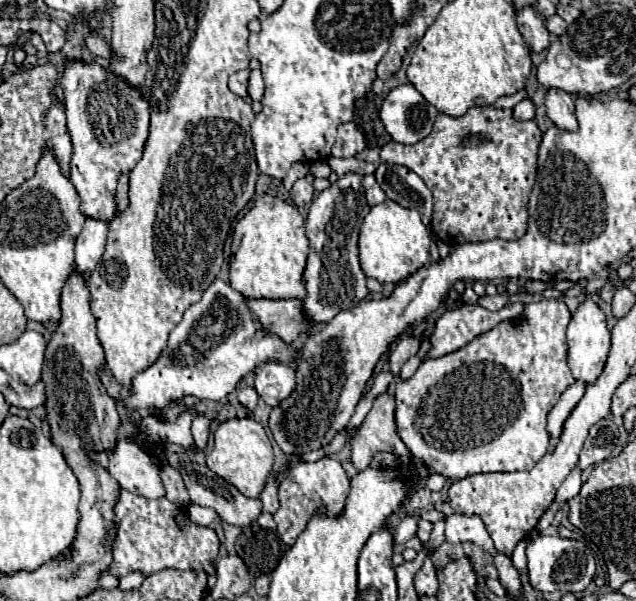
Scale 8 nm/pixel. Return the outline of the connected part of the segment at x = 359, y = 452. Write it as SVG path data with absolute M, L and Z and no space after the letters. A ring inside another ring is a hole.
M387 393L375 399L361 429L351 439L351 461L357 471L365 471L371 465L375 453L395 453L399 457L411 459L411 453L397 435L395 401Z

